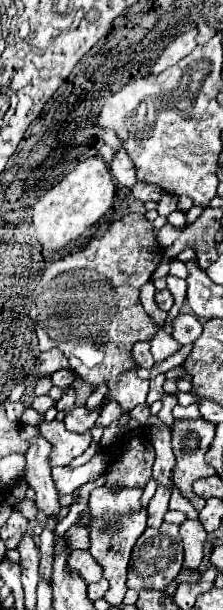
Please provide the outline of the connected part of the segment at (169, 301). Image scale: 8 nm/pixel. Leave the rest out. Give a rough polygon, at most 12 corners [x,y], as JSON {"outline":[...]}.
{"outline":[[169,288],[155,292],[155,302],[163,310],[171,310],[173,294]]}

